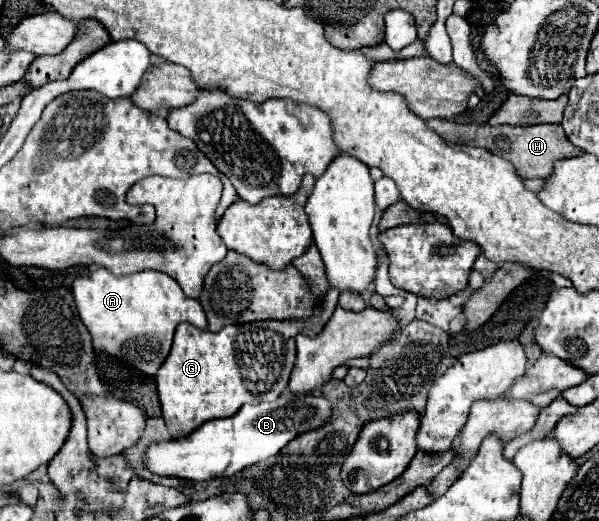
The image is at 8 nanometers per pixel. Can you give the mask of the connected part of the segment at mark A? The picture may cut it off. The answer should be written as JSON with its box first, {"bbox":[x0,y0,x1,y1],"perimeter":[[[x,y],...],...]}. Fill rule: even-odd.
{"bbox":[72,268,206,376],"perimeter":[[[98,268],[90,276],[74,280],[72,294],[80,320],[92,334],[94,348],[104,350],[150,376],[156,374],[166,360],[174,330],[180,322],[206,328],[206,314],[200,302],[188,298],[180,284],[164,272],[142,270],[132,276],[116,276],[106,268]]]}

